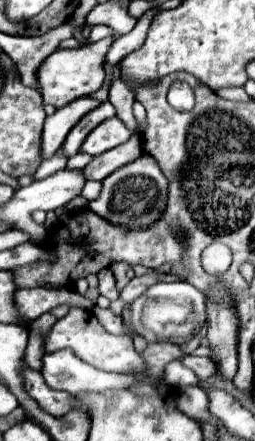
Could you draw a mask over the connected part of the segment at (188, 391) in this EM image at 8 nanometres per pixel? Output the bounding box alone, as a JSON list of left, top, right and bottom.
[178,386,216,424]

